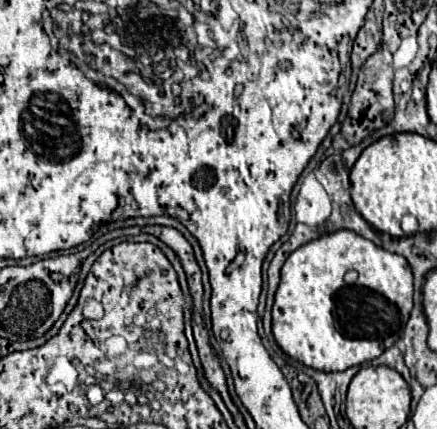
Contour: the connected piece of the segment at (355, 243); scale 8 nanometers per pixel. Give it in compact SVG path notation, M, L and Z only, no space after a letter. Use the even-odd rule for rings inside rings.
M344 228L332 234L324 234L300 246L284 262L272 306L272 334L278 346L304 366L324 372L342 372L350 366L360 366L378 358L402 336L413 308L412 279L410 264L404 256L376 246L354 230ZM348 270L358 272L358 280L352 286L344 284L344 274Z

